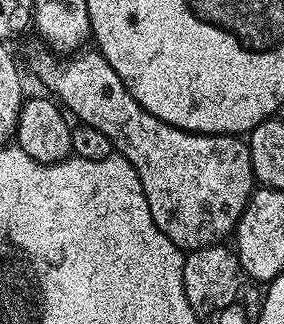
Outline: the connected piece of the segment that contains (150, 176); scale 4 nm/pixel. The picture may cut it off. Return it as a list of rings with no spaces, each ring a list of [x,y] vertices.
[[[45,47],[38,49],[30,56],[30,68],[38,75],[45,91],[67,113],[78,115],[77,119],[88,126],[96,126],[112,142],[115,153],[127,160],[136,170],[140,178],[140,186],[144,186],[144,198],[148,198],[148,210],[152,210],[152,222],[172,238],[172,242],[183,250],[206,248],[226,239],[238,226],[238,219],[246,209],[246,203],[254,192],[256,181],[252,162],[250,161],[250,145],[237,135],[208,136],[205,132],[185,132],[168,122],[160,122],[120,82],[120,74],[108,66],[108,62],[97,50],[79,50],[73,53],[70,62],[60,64],[52,52]]]

